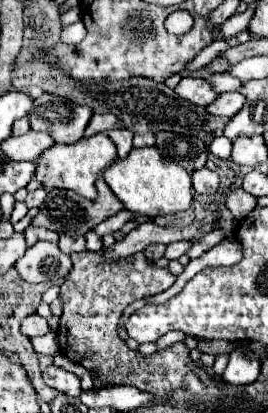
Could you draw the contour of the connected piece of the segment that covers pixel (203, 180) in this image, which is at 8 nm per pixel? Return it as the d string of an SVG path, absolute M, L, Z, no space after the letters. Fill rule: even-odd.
M199 168L193 172L193 188L197 194L215 194L219 186L219 174L209 168Z

